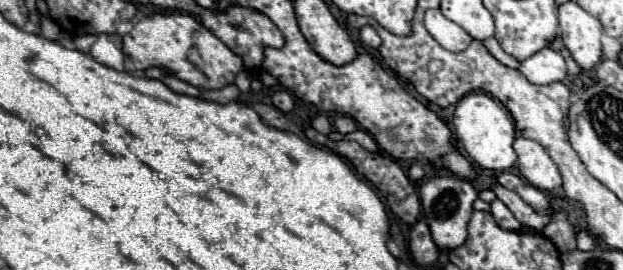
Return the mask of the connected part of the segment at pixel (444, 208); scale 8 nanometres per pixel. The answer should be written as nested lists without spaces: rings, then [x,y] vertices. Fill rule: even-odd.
[[[454,175],[452,177],[432,177],[430,181],[422,183],[420,201],[422,201],[424,217],[430,223],[434,243],[438,243],[438,247],[442,247],[442,251],[450,251],[466,241],[466,235],[468,235],[466,227],[472,217],[472,211],[474,211],[472,205],[476,201],[476,197],[478,197],[478,193],[472,187],[472,183],[466,179],[458,179]]]

